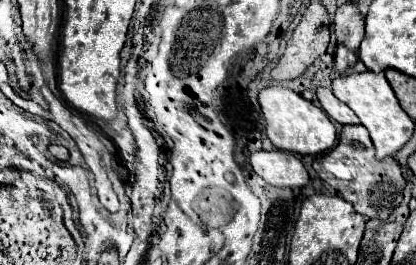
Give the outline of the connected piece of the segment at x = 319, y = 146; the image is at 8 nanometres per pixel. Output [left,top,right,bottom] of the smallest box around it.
[259,85,337,155]

